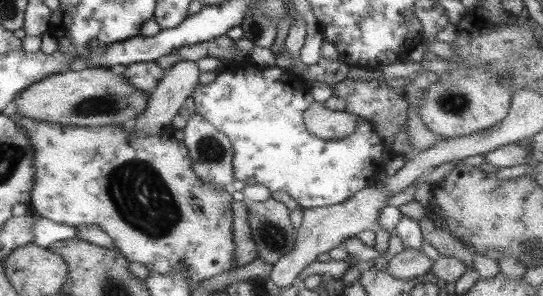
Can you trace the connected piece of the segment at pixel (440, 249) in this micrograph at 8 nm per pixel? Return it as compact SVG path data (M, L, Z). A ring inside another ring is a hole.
M426 217L418 219L417 224L423 241L434 247L439 255L454 257L460 260L467 269L473 268L473 256L458 237L448 234L446 230L436 226L432 220Z

